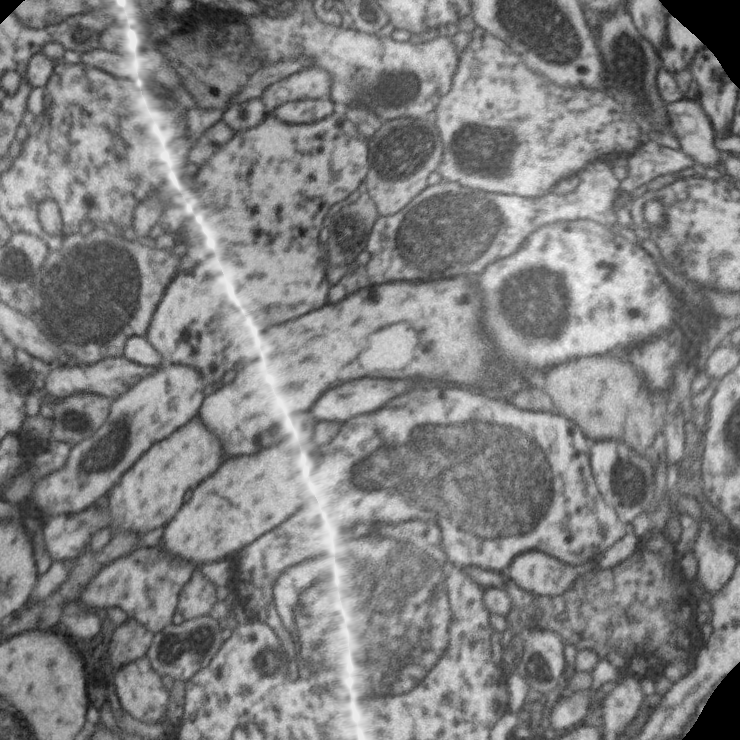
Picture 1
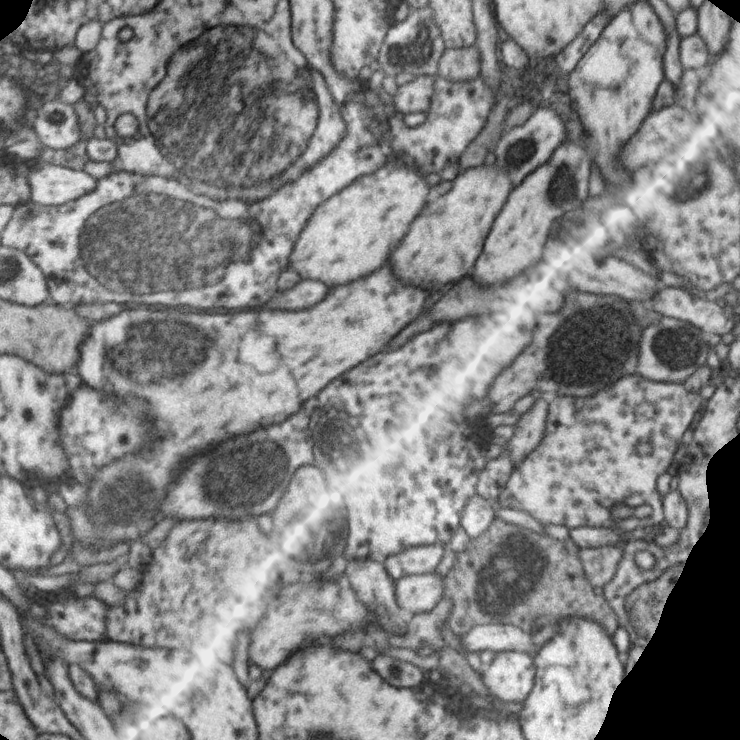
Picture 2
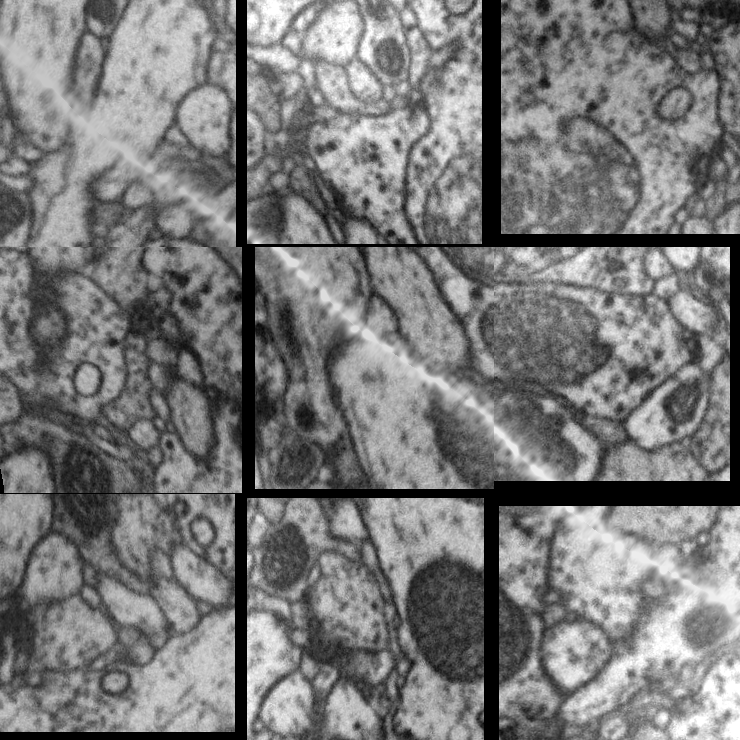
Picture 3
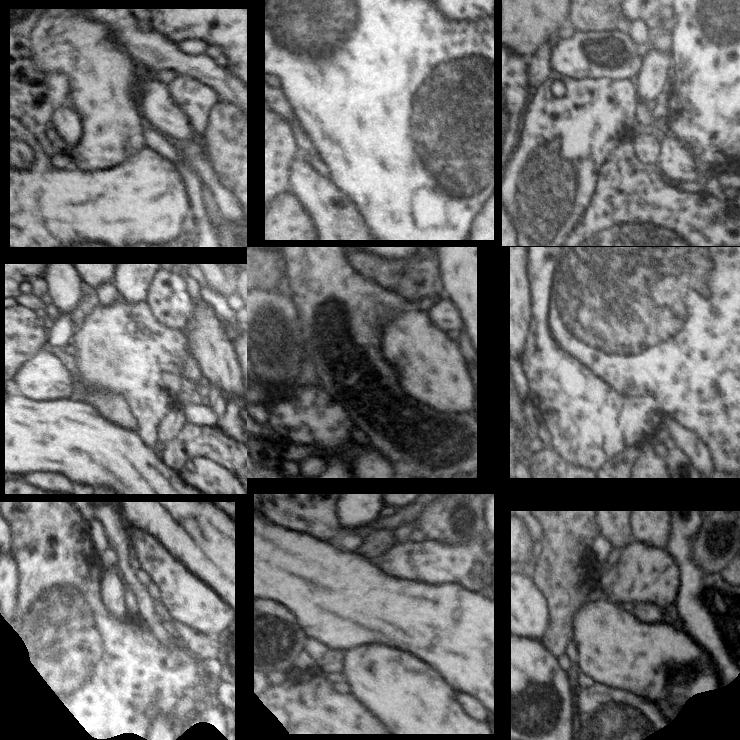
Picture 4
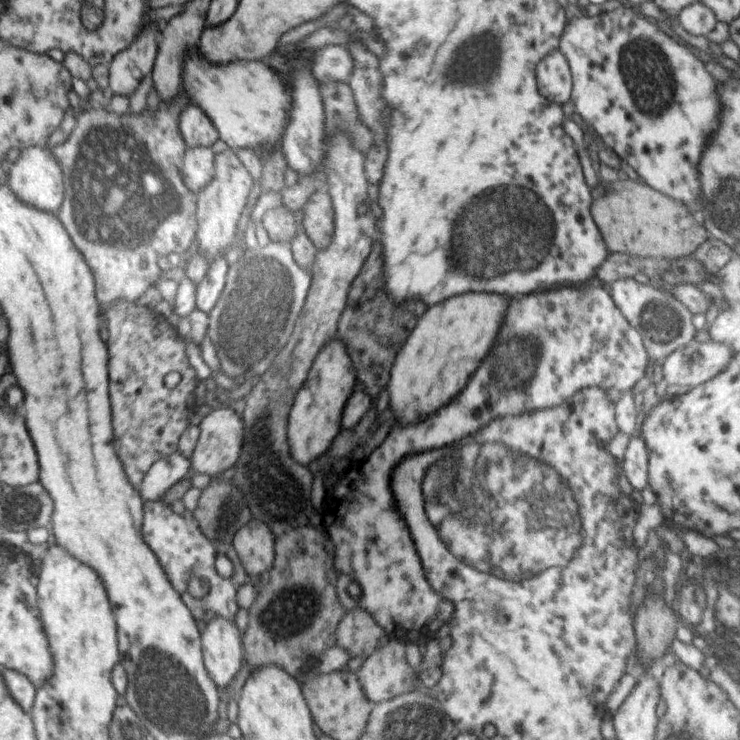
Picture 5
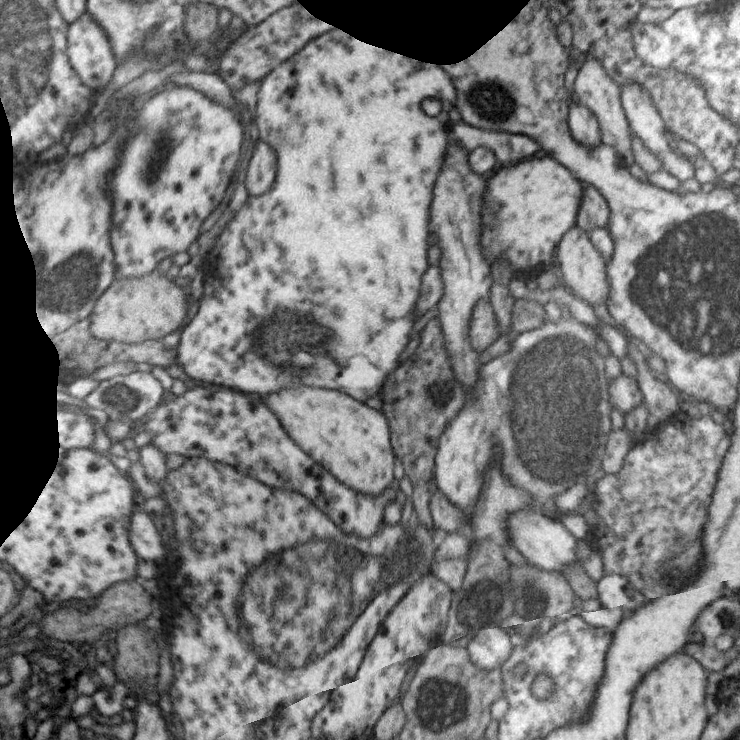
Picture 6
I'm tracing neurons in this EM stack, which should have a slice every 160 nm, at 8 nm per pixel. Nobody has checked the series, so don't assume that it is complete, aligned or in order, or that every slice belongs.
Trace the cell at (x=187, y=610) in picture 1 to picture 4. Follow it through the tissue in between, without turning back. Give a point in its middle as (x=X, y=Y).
(x=651, y=519)

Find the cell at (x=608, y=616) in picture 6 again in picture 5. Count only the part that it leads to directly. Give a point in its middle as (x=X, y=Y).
(x=163, y=474)

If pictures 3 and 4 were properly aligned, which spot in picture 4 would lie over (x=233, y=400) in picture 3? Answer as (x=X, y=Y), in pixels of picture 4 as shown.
(x=259, y=352)

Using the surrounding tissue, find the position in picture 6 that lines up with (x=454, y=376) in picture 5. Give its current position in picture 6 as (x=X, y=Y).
(x=351, y=467)

